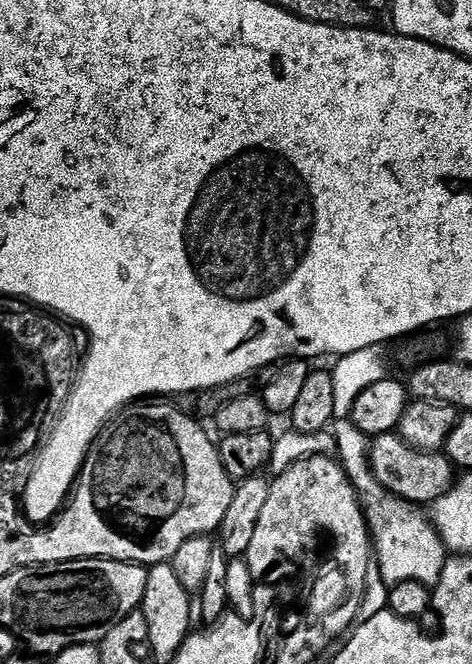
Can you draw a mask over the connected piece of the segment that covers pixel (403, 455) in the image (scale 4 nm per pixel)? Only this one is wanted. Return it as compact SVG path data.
M396 434L377 436L368 449L372 477L392 496L417 506L431 505L453 485L454 465L451 460L431 451L420 451L403 443Z

